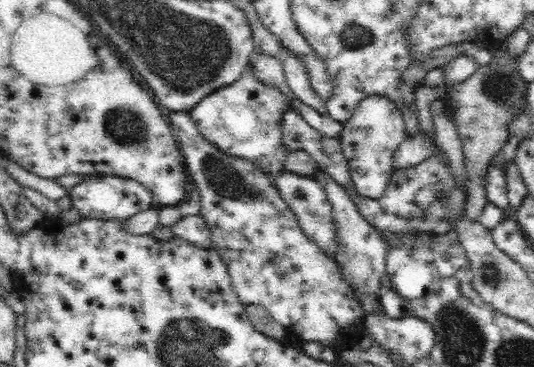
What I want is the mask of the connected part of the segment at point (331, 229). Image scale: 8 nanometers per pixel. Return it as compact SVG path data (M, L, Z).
M282 171L274 178L274 184L282 198L290 205L306 236L309 236L330 258L334 259L338 250L337 226L334 223L332 201L327 199L323 184L312 177L304 177L288 171Z

